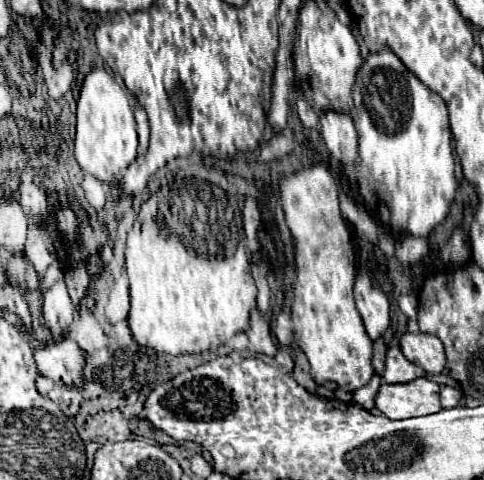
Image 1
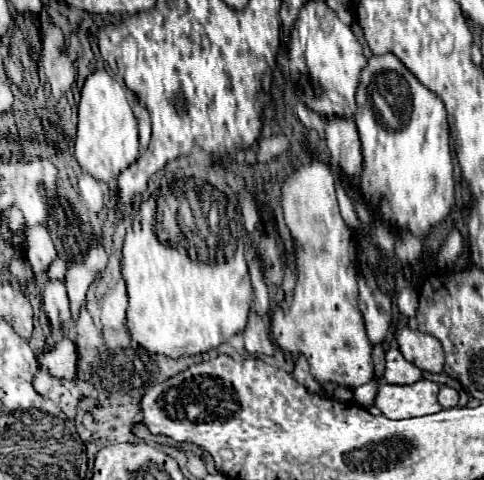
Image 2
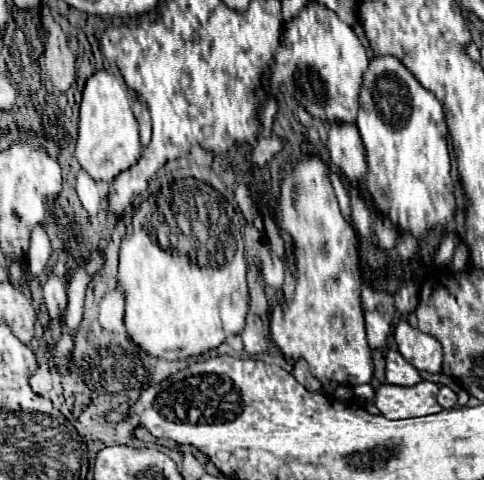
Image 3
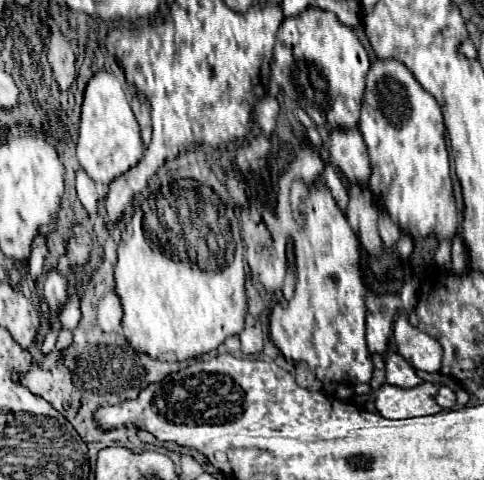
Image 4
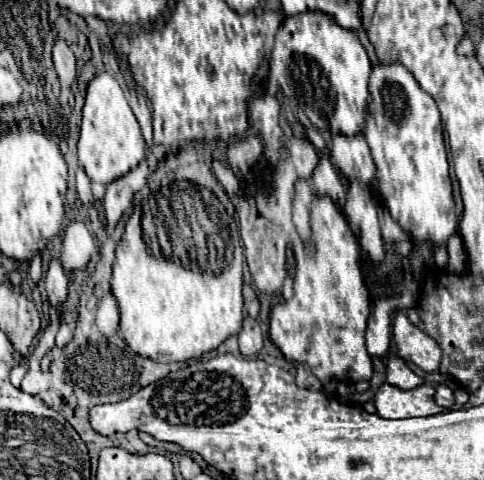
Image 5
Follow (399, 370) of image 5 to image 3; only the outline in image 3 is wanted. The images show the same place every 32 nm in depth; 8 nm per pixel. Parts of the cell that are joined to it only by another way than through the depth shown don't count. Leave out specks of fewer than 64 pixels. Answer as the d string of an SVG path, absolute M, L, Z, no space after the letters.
M388 350L386 354L386 382L396 386L414 386L418 384L420 372L402 358L398 350Z

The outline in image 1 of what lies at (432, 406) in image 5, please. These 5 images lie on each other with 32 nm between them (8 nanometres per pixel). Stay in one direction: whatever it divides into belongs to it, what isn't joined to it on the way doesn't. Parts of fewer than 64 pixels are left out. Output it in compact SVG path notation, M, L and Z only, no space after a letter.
M416 378L406 384L382 384L376 394L376 408L392 418L404 420L440 412L440 386L428 378Z

